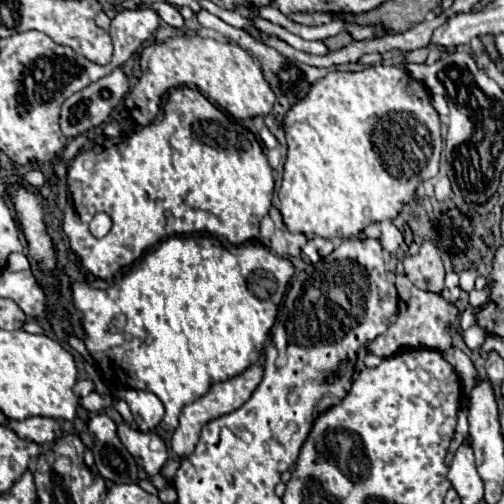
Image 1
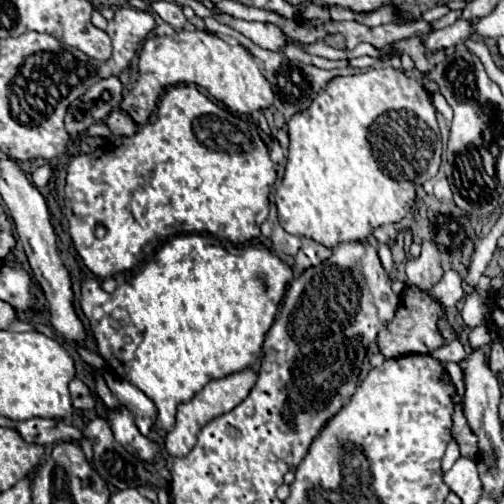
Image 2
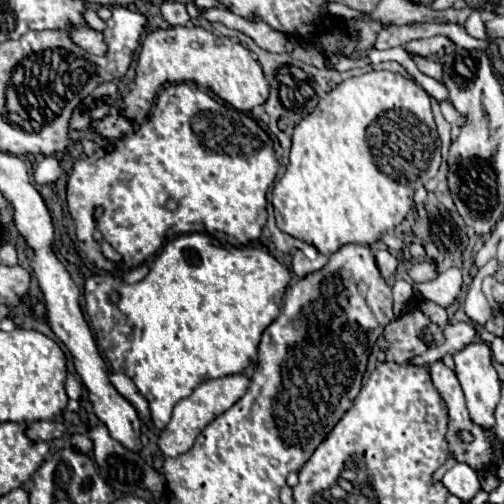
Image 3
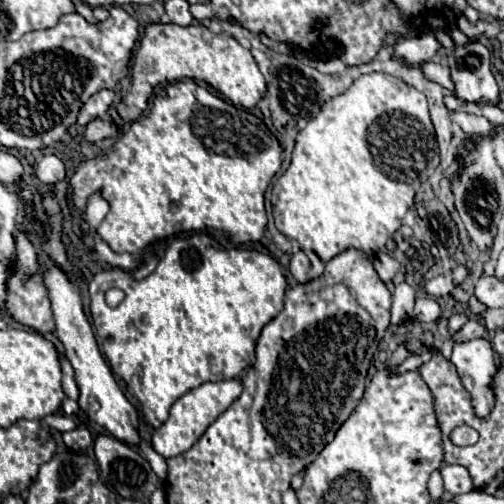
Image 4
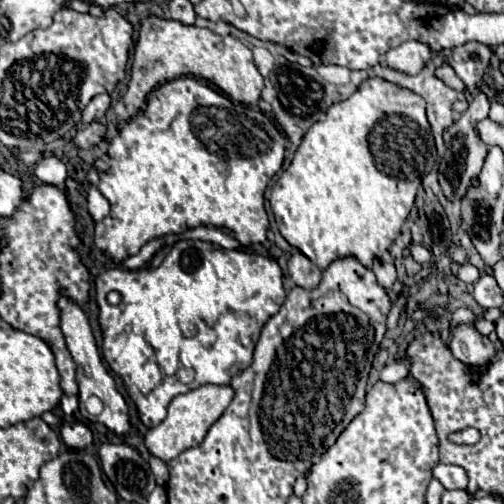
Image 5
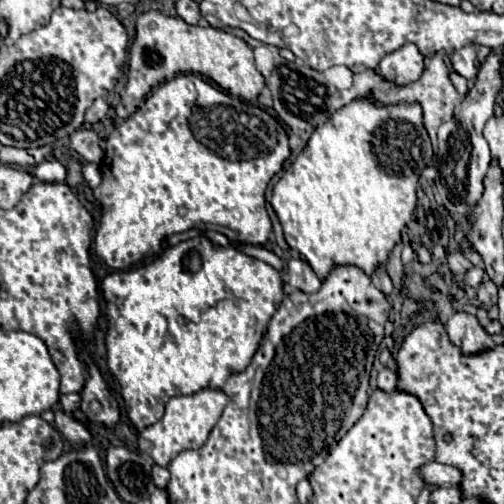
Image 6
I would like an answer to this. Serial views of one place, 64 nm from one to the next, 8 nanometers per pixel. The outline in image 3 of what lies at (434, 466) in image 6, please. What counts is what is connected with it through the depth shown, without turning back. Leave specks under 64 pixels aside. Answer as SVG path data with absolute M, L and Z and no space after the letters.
M454 464L446 474L442 484L446 490L460 500L470 500L480 490L480 478L468 464Z

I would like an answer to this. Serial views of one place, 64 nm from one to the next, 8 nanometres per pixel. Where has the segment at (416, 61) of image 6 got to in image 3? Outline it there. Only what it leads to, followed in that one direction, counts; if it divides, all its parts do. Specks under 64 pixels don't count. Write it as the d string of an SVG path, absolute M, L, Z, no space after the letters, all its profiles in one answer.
M432 36L432 38L420 38L420 40L410 40L408 44L404 44L404 50L412 56L422 56L422 58L430 58L436 52L440 52L444 46L452 44L448 38L444 36Z

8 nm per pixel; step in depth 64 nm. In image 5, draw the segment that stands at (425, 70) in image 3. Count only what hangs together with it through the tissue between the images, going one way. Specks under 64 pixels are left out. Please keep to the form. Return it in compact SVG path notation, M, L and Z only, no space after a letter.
M444 64L442 68L440 68L440 72L436 72L436 76L440 76L450 88L454 88L454 90L458 90L458 92L464 92L464 82L456 76L456 72L448 66L448 64Z

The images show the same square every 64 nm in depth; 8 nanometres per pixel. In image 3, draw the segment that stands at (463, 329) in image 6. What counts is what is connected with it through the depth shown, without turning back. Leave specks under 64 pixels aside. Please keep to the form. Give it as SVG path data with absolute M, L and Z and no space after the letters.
M476 340L474 344L464 346L462 350L458 350L454 354L454 364L456 364L456 376L458 376L464 396L466 396L470 418L476 424L484 426L486 430L490 430L490 426L494 424L494 408L500 400L500 380L498 380L494 364L492 364L492 352L490 352L488 344L482 340Z

